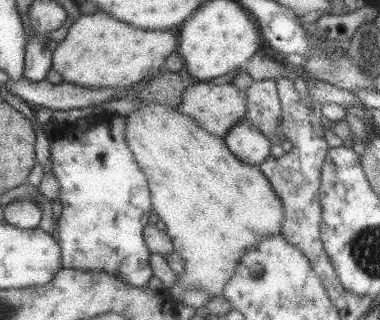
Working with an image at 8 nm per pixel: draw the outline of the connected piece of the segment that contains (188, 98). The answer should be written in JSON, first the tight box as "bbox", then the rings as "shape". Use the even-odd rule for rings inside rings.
{"bbox":[177,81,247,139],"shape":[[[191,81],[183,93],[183,101],[177,106],[179,114],[193,118],[207,133],[223,139],[235,123],[245,118],[245,111],[247,111],[247,96],[233,83],[213,85],[211,82]]]}

